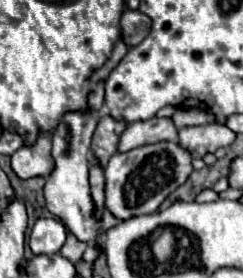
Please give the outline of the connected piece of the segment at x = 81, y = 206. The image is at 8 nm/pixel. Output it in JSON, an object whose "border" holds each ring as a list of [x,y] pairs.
{"border":[[[104,82],[96,84],[96,88],[88,96],[88,112],[68,112],[52,136],[52,156],[56,160],[54,172],[48,176],[44,186],[46,208],[58,216],[64,226],[82,242],[96,240],[96,236],[104,234],[108,228],[116,226],[120,220],[110,212],[104,210],[100,224],[92,220],[92,198],[90,198],[90,184],[88,184],[88,158],[90,158],[90,140],[94,128],[98,124],[98,110],[104,102]]]}

